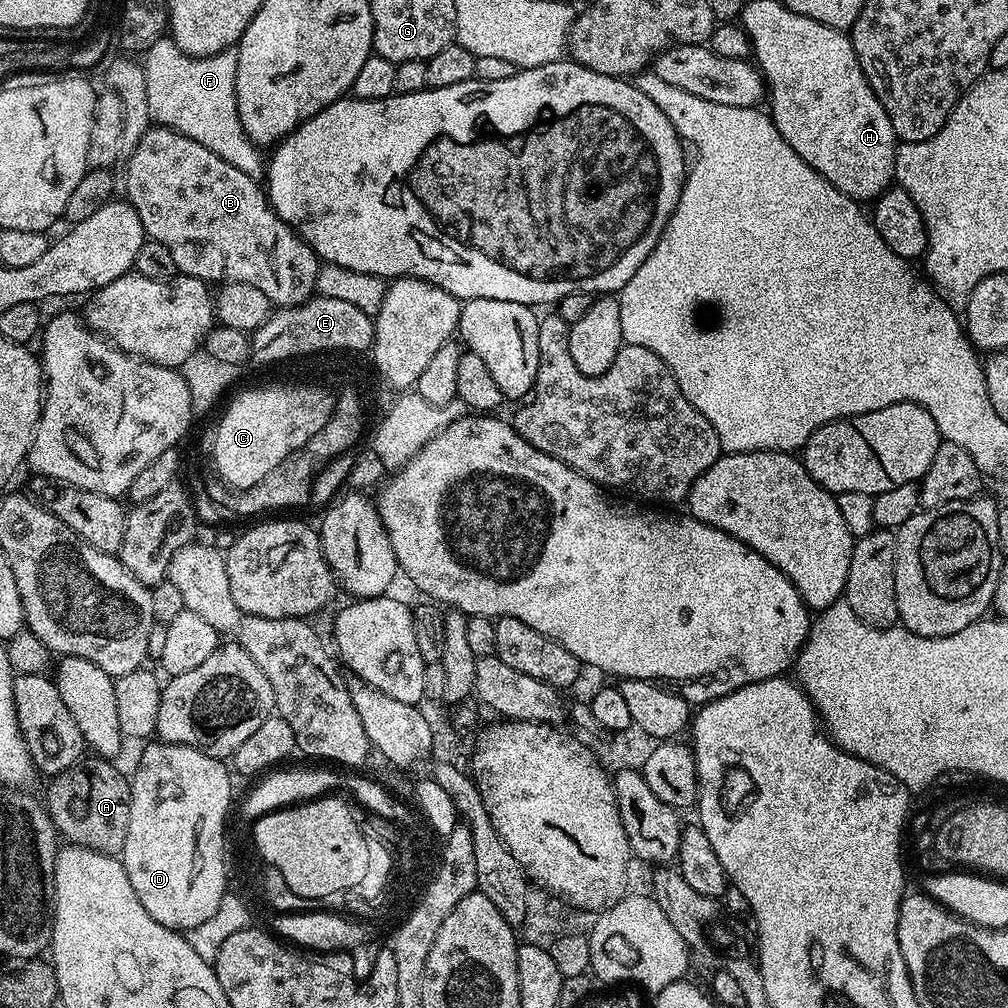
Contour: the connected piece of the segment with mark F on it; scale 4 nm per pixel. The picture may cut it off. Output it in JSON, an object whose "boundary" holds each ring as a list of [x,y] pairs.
{"boundary":[[[169,43],[168,48],[162,48],[163,46],[149,47],[151,53],[151,59],[148,60],[148,99],[151,101],[152,110],[150,116],[153,121],[159,127],[172,128],[176,132],[183,133],[184,136],[189,136],[190,139],[198,142],[202,146],[208,145],[208,132],[212,132],[212,128],[236,128],[236,124],[239,120],[239,112],[236,105],[236,92],[235,92],[235,72],[236,61],[231,55],[221,54],[218,56],[187,56],[177,44]]]}

